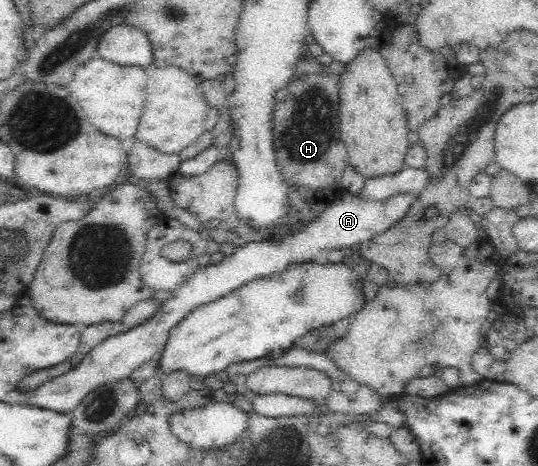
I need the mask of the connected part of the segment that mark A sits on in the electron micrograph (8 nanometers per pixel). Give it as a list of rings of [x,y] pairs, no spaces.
[[[344,191],[340,192],[337,196],[331,197],[330,204],[311,223],[308,223],[298,232],[289,234],[281,240],[267,239],[263,241],[251,241],[245,245],[237,246],[236,251],[232,255],[229,255],[229,257],[225,257],[221,263],[200,267],[185,279],[183,283],[177,285],[171,292],[170,297],[165,299],[163,303],[160,303],[159,307],[153,311],[153,315],[145,323],[141,322],[127,331],[105,338],[101,343],[98,343],[93,349],[87,352],[81,363],[72,367],[67,373],[46,381],[42,386],[34,389],[33,393],[23,395],[23,401],[27,401],[29,405],[34,405],[35,407],[59,413],[71,413],[74,407],[81,404],[83,399],[86,399],[87,395],[91,394],[91,391],[104,386],[106,383],[129,378],[129,375],[136,369],[139,369],[146,361],[159,354],[166,343],[166,339],[169,337],[170,331],[194,309],[218,300],[226,296],[229,292],[243,287],[250,281],[284,272],[291,265],[315,263],[323,259],[328,251],[345,252],[347,249],[355,250],[362,243],[369,242],[376,235],[387,231],[395,221],[399,221],[409,211],[409,207],[411,207],[413,201],[415,201],[415,196],[413,195],[397,195],[393,196],[388,202],[381,204],[381,202],[373,200],[363,200],[363,198],[359,198],[356,194],[349,194]]]

